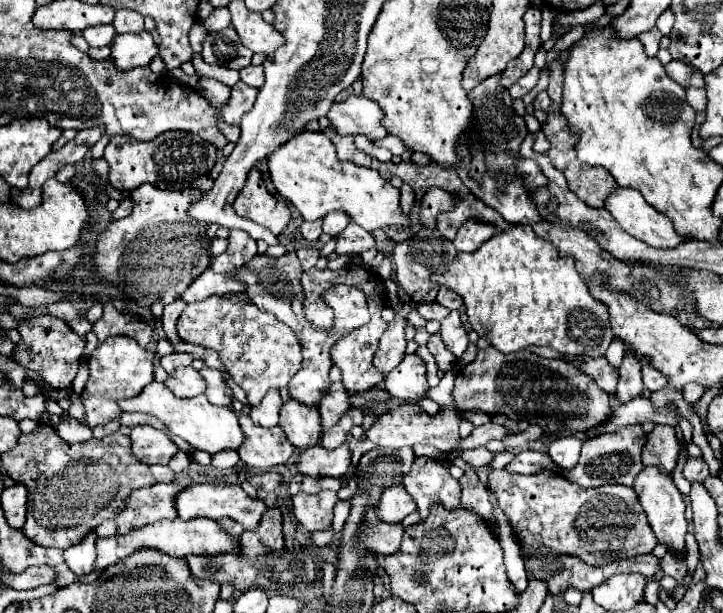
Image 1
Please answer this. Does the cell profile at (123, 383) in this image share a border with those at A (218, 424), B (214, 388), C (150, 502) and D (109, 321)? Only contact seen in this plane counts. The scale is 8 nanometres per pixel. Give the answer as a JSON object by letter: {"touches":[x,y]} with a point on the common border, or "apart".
{"A":{"touches":[131,397]},"B":"apart","C":"apart","D":{"touches":[125,336]}}

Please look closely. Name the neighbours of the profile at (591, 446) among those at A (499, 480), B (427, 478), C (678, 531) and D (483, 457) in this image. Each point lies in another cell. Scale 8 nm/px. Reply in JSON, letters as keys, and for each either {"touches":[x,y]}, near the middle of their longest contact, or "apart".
{"A":{"touches":[593,487]},"B":"apart","C":{"touches":[637,475]},"D":"apart"}

